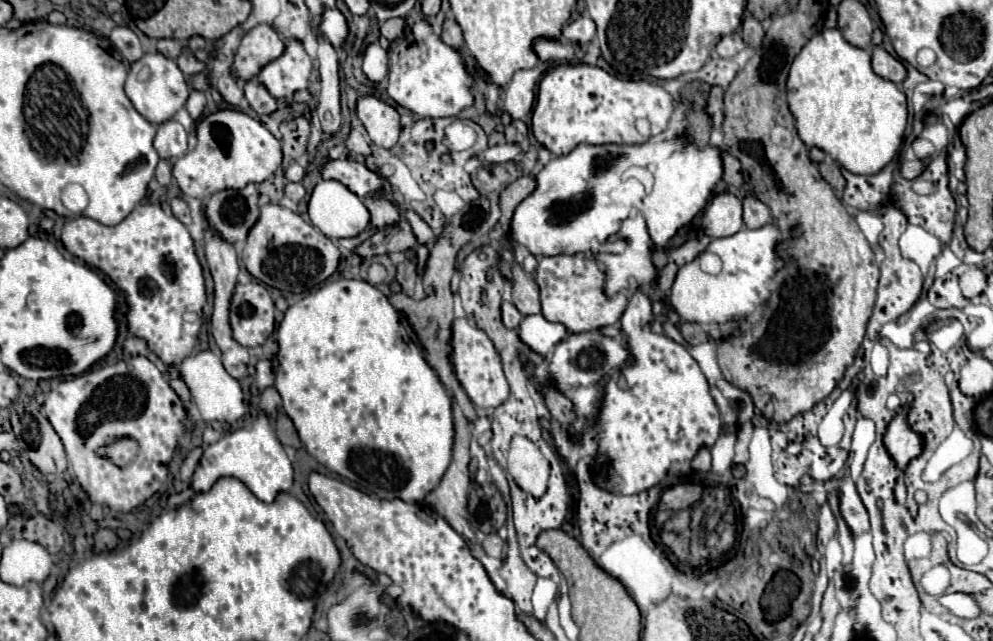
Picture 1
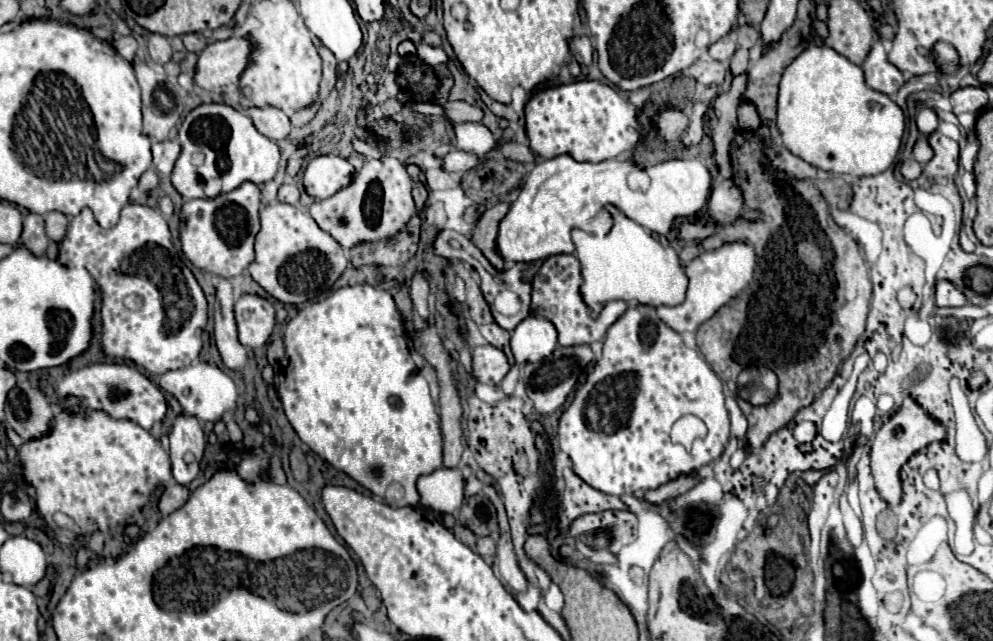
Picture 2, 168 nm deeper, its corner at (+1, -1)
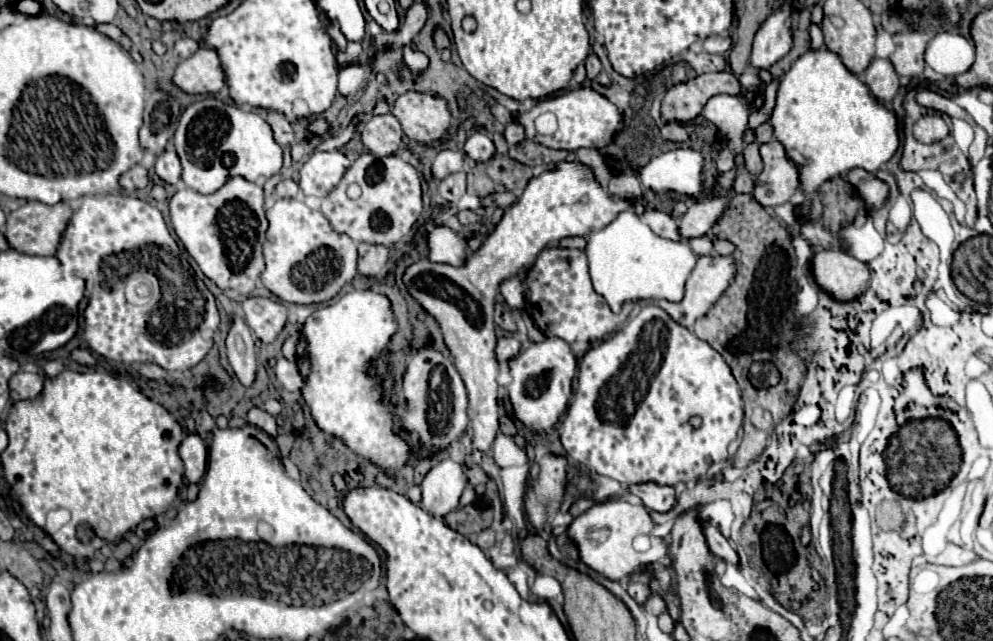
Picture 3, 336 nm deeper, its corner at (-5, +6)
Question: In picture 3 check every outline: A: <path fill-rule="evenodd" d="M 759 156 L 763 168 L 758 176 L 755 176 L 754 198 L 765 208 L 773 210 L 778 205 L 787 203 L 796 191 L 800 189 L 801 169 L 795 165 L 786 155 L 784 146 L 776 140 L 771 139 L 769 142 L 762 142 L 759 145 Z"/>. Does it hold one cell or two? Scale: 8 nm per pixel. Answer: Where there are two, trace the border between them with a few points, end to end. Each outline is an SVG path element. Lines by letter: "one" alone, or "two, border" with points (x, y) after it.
A: one

